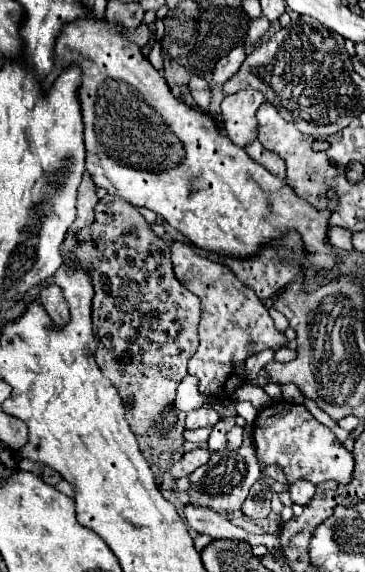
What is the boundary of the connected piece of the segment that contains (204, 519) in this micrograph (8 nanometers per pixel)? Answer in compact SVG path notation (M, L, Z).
M185 506L185 518L193 530L199 534L207 534L213 540L219 538L231 538L231 540L247 540L251 546L265 544L269 552L279 554L279 540L271 534L251 534L243 530L241 526L231 524L225 516L221 514L205 514L205 510L197 510L197 506Z

